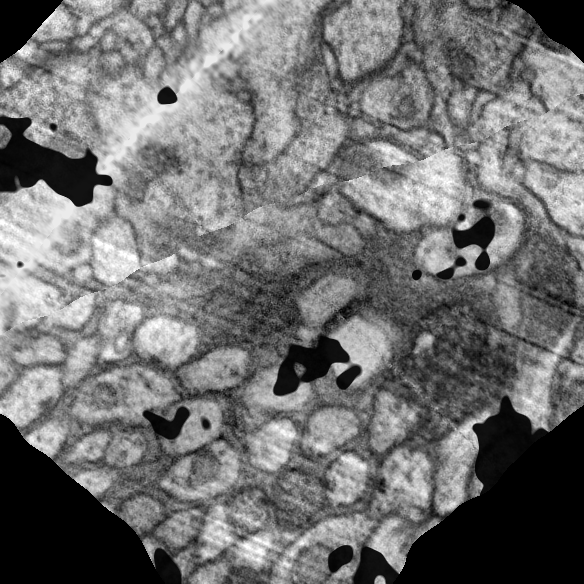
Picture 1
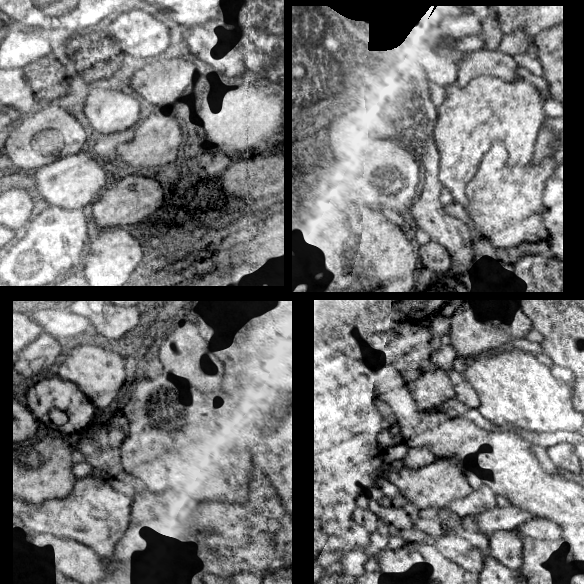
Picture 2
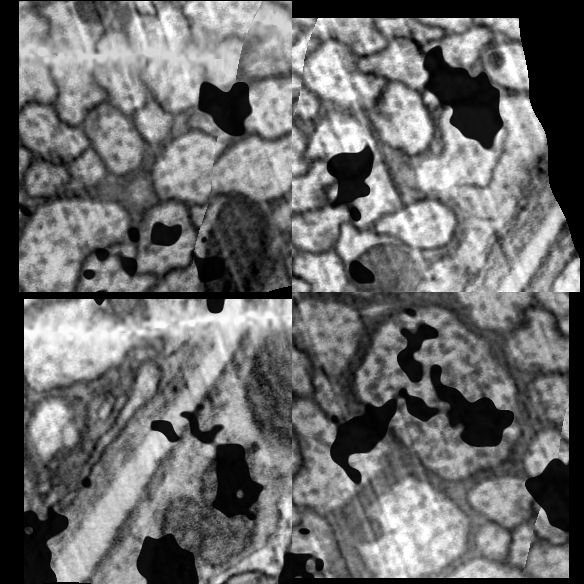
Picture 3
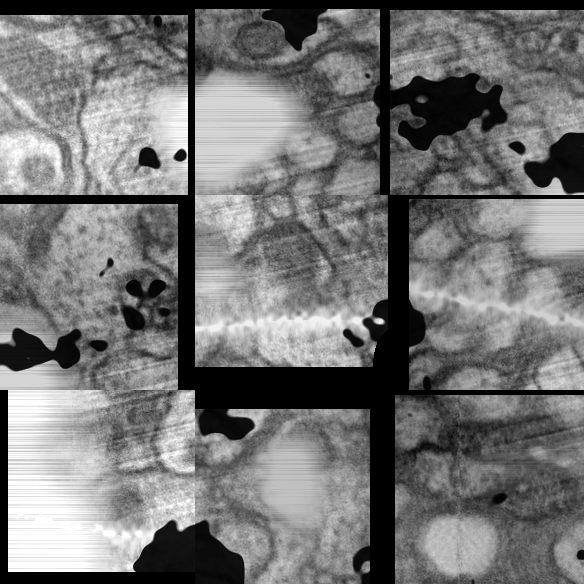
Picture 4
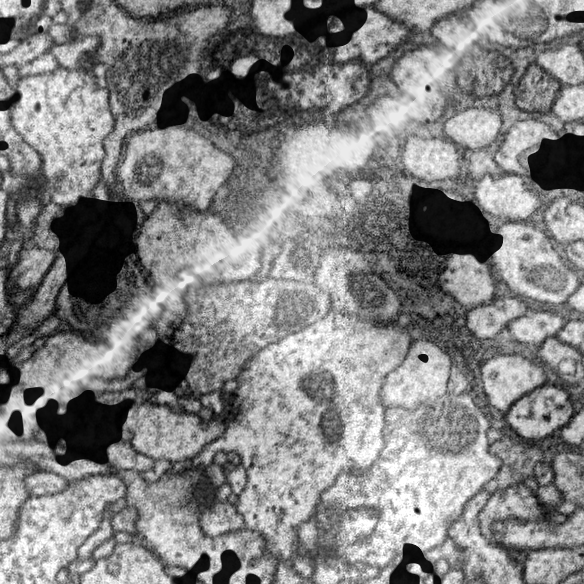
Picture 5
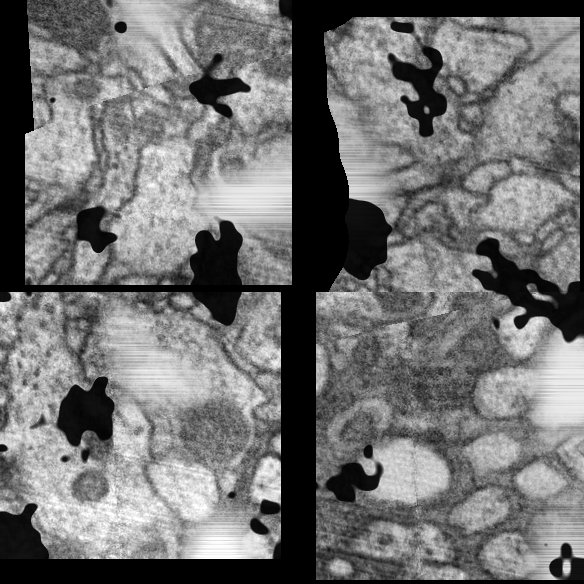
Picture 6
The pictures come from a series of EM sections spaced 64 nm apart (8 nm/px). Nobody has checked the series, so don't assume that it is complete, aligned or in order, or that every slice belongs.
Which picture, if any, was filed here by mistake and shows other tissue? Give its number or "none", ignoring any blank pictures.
3

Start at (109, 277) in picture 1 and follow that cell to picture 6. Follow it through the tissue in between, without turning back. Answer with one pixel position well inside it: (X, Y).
(189, 486)

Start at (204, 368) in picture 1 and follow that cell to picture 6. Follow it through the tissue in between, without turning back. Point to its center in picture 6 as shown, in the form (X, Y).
(499, 392)

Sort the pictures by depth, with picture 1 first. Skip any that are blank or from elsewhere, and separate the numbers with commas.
1, 2, 4, 5, 6

